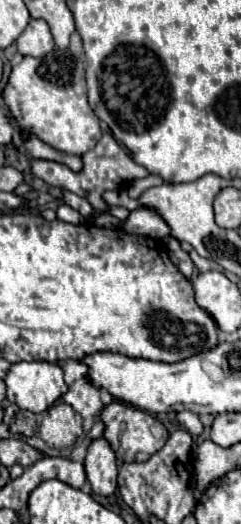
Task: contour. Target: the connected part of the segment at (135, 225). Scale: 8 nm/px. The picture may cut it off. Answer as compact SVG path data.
M151 207L133 209L129 213L129 217L123 221L123 229L127 233L143 235L143 237L149 237L149 239L163 239L171 233L171 229L163 221L163 217Z

